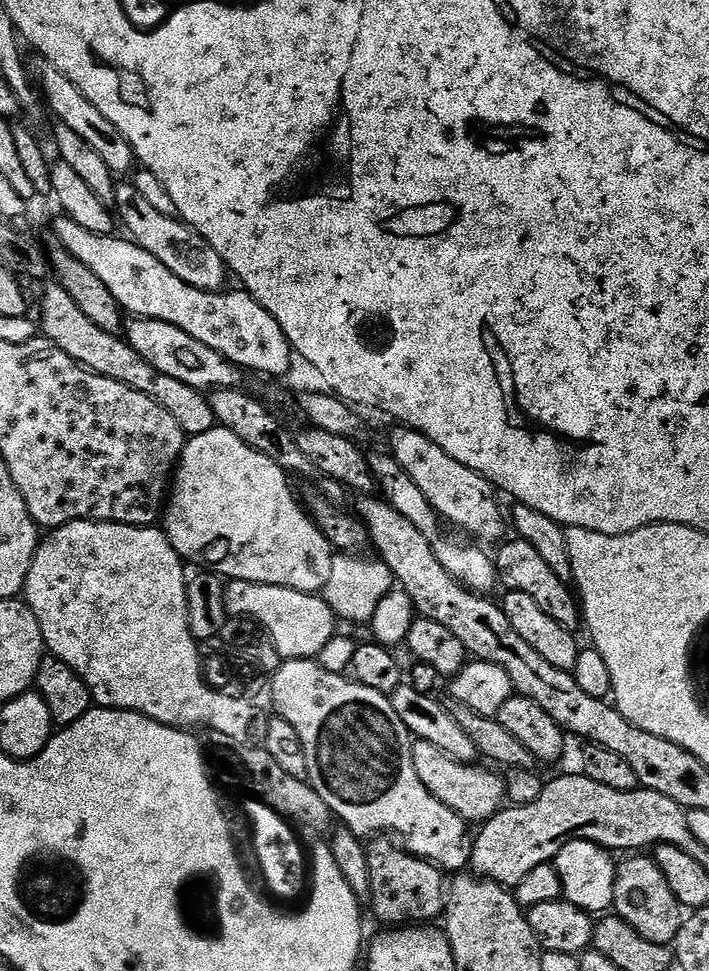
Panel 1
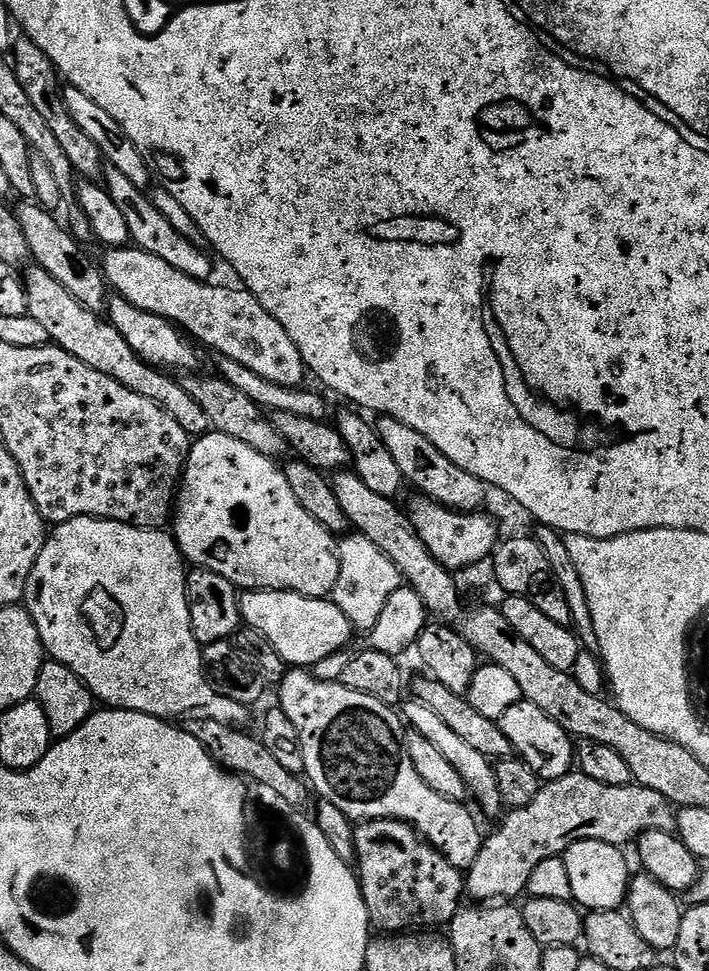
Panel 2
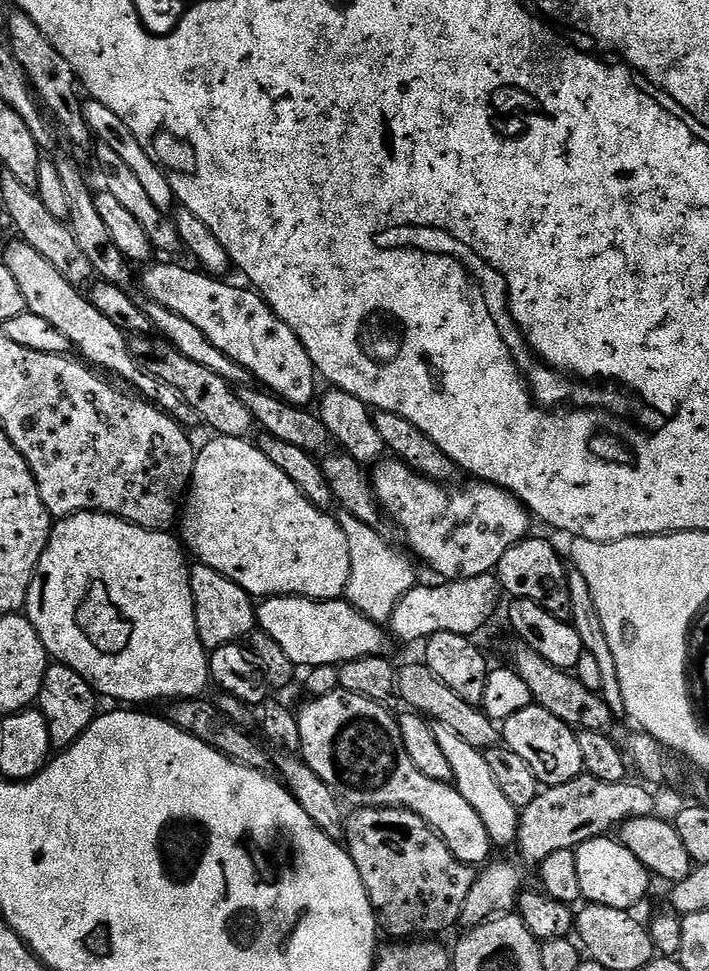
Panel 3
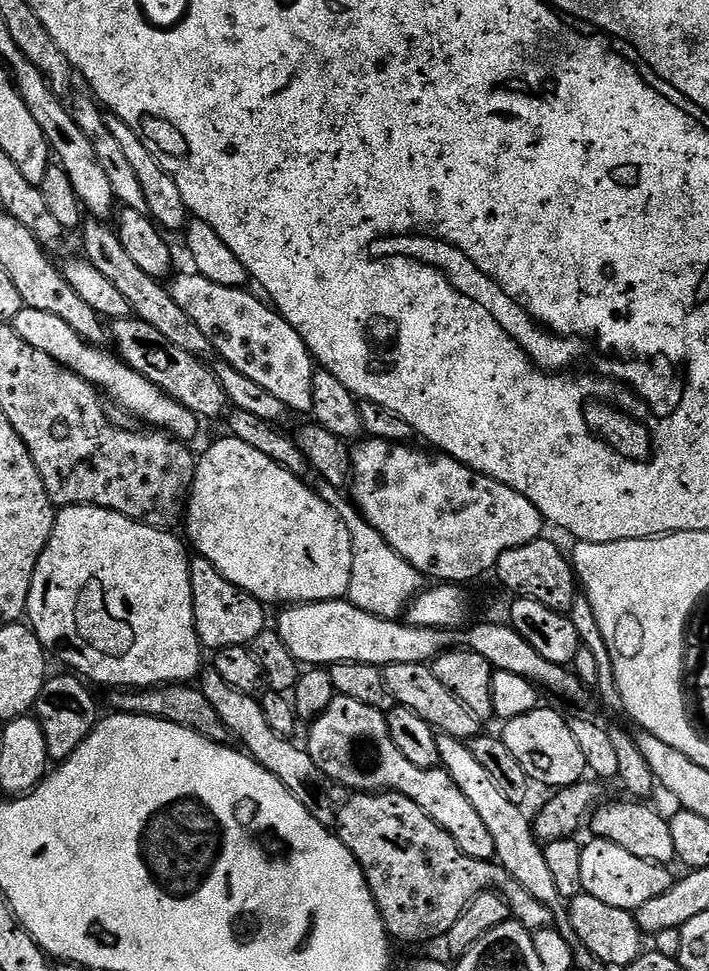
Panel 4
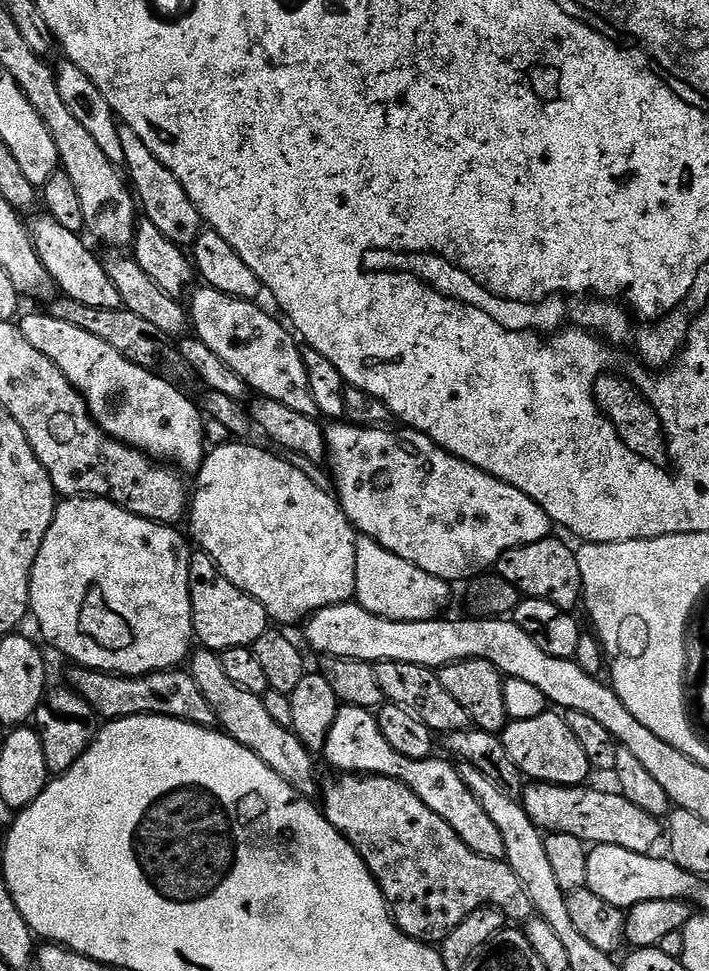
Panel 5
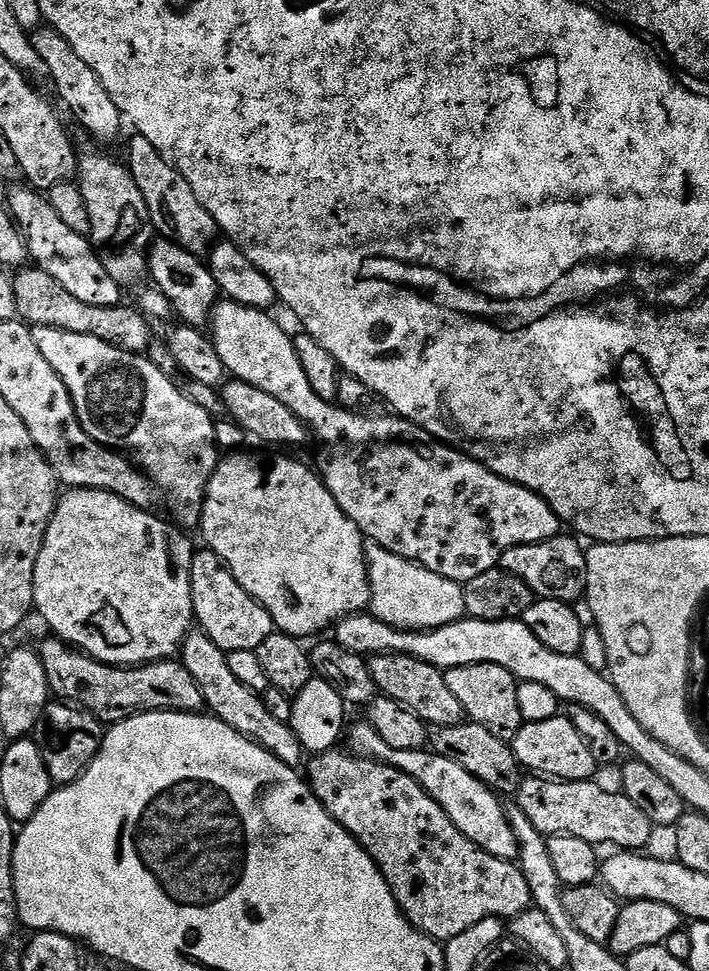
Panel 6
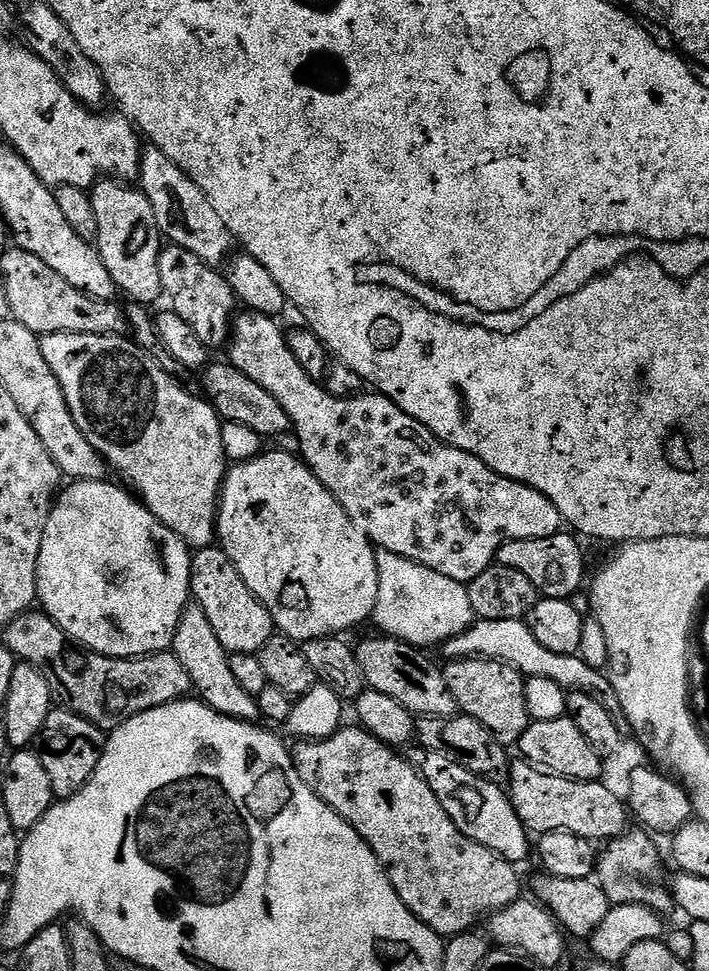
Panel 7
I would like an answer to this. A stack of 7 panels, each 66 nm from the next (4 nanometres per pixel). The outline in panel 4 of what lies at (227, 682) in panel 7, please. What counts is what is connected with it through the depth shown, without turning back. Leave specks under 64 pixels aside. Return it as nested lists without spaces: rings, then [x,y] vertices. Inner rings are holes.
[[[215,670],[201,671],[198,677],[198,687],[202,694],[206,694],[206,702],[214,706],[218,718],[222,718],[229,733],[241,740],[239,743],[243,751],[263,768],[270,770],[270,774],[274,774],[274,778],[278,778],[278,782],[282,782],[282,786],[286,786],[286,790],[294,794],[294,798],[302,802],[306,810],[310,810],[312,817],[318,818],[319,824],[335,825],[337,805],[335,803],[332,805],[332,800],[328,797],[329,785],[325,777],[321,776],[314,758],[310,758],[307,747],[300,745],[299,748],[295,744],[295,739],[276,734],[273,727],[267,724],[263,703],[255,696],[247,696],[234,690],[234,686],[230,686],[223,680],[222,674],[218,674]]]

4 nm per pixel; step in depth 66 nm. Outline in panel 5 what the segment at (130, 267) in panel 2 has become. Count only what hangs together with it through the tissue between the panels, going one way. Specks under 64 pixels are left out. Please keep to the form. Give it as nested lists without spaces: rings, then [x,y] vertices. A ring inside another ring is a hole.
[[[207,286],[198,288],[191,293],[190,303],[190,324],[195,335],[206,342],[206,346],[210,346],[210,350],[214,350],[214,354],[218,354],[218,358],[222,358],[222,362],[234,370],[234,374],[242,374],[257,397],[282,402],[282,406],[290,406],[290,410],[298,410],[298,414],[316,416],[297,337],[270,313],[263,312],[259,303],[239,300]]]

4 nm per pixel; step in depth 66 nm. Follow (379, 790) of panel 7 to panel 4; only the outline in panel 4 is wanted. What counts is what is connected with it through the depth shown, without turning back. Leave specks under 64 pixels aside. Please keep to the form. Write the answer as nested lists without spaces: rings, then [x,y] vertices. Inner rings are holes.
[[[362,792],[349,795],[349,797],[344,805],[342,803],[339,805],[334,831],[346,846],[346,850],[350,850],[350,854],[354,854],[354,858],[362,866],[364,877],[380,911],[382,922],[393,941],[401,940],[404,944],[424,944],[427,940],[438,939],[439,936],[440,939],[447,937],[448,931],[452,929],[454,922],[458,922],[458,918],[462,918],[462,914],[468,909],[470,902],[474,902],[474,898],[478,898],[478,894],[491,891],[499,894],[507,902],[511,919],[517,920],[522,926],[526,926],[529,932],[534,933],[543,928],[553,927],[551,910],[542,906],[542,902],[538,902],[538,898],[532,897],[526,891],[526,886],[521,886],[503,866],[496,863],[495,859],[479,860],[478,858],[470,858],[470,854],[462,854],[458,842],[454,842],[454,838],[450,838],[450,834],[446,834],[446,830],[442,830],[442,826],[438,826],[438,822],[434,822],[434,818],[430,818],[430,814],[426,814],[426,810],[422,810],[422,806],[418,806],[418,802],[410,802],[410,798],[406,798],[397,792]]]

